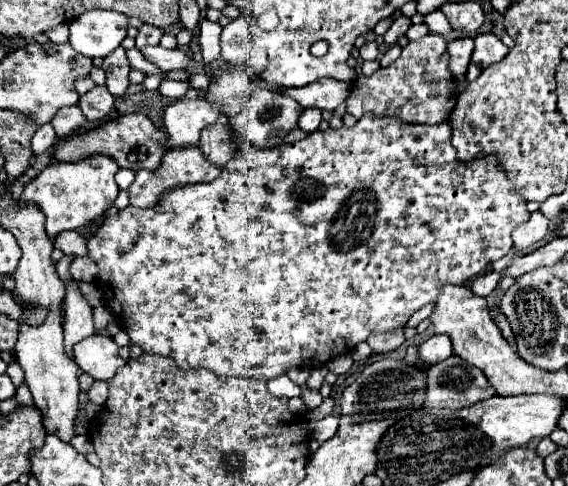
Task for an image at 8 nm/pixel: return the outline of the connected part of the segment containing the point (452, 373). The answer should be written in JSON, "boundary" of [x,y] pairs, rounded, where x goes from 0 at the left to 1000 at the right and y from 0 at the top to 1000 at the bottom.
{"boundary":[[[803,730],[789,735],[754,759],[754,805],[750,805],[750,829],[746,829],[750,837],[813,842],[820,833],[835,833],[835,829],[842,829],[856,817],[870,817],[870,813],[873,813],[873,800],[859,788],[856,772],[842,755],[813,743]]]}

